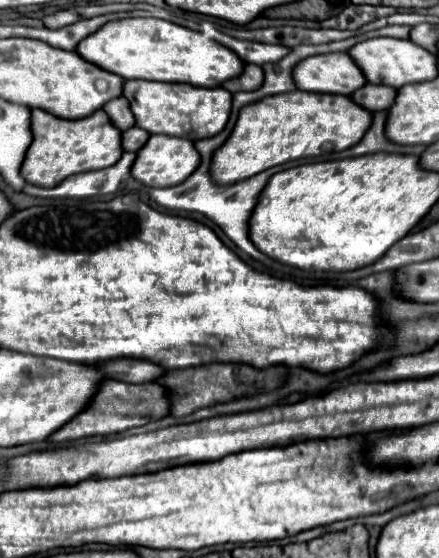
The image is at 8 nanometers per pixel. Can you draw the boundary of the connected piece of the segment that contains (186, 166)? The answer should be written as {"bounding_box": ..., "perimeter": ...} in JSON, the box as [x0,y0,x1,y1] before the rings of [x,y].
{"bounding_box":[131,136,201,188],"perimeter":[[[151,136],[143,150],[137,152],[137,160],[131,168],[133,178],[147,186],[157,186],[157,188],[167,188],[167,186],[177,186],[183,180],[187,180],[195,168],[199,166],[201,156],[195,148],[195,144],[187,138],[177,138],[177,136]]]}

